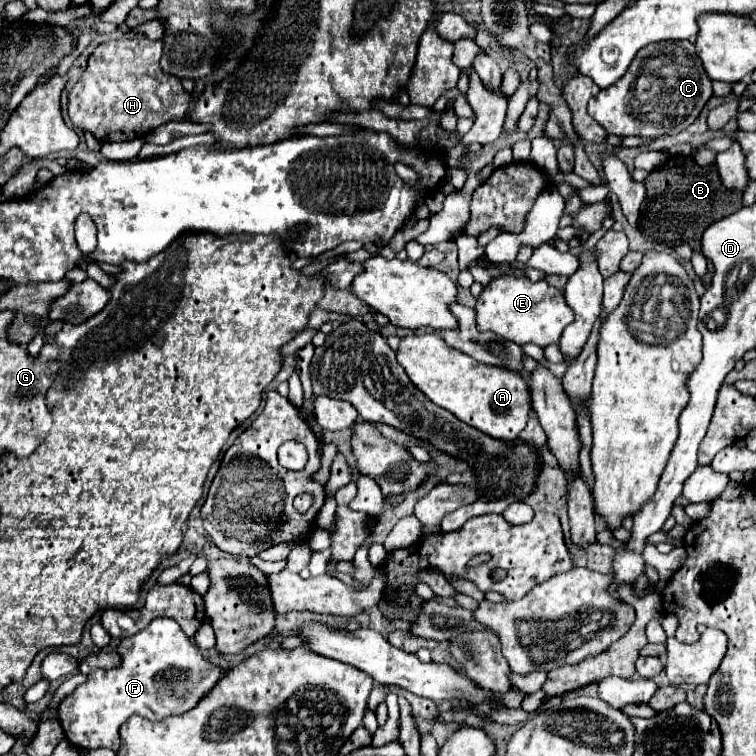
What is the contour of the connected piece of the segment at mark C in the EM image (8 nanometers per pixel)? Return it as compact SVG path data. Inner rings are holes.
M689 41L657 43L641 49L641 53L637 53L629 65L625 77L615 81L609 89L599 91L589 101L589 115L611 135L659 139L685 131L699 117L711 95L711 79L707 77L701 59ZM643 59L647 59L651 65L641 65ZM641 75L649 75L649 79L641 79Z

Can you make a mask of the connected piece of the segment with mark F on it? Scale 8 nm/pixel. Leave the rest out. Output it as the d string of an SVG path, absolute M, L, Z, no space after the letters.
M157 617L143 631L121 639L115 653L121 657L117 667L93 669L87 681L57 707L65 737L77 749L107 747L117 751L119 727L129 717L139 715L149 721L163 721L171 715L183 715L223 677L223 669L205 661L195 643L169 617Z

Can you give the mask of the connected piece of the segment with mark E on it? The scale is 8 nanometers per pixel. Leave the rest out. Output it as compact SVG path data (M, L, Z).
M513 273L499 275L483 287L483 293L477 297L475 315L479 331L493 331L517 345L535 343L541 347L559 343L563 329L575 319L571 307L565 303L565 297L559 289L551 287L543 279L533 283L527 277Z

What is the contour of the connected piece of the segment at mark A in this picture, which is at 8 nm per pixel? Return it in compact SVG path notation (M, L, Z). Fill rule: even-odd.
M423 333L423 335L409 335L401 339L397 361L405 367L409 379L415 383L419 391L423 391L435 405L451 411L455 417L465 421L467 425L473 425L475 429L483 431L485 435L497 437L497 439L515 439L517 433L527 425L529 413L533 409L531 405L531 393L529 385L523 377L517 377L517 373L509 373L509 369L497 369L493 365L481 365L479 361L473 361L469 355L459 353L445 345L445 341L437 333Z

